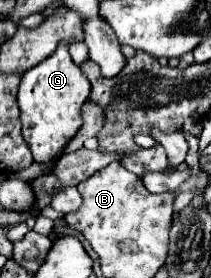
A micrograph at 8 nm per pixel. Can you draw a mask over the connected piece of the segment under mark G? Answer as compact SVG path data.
M58 45L56 53L36 67L28 69L22 77L18 91L22 135L32 149L34 161L44 165L44 173L50 173L56 159L64 153L68 141L80 131L82 125L82 105L90 95L90 81L84 77L82 69L70 59L68 47Z

